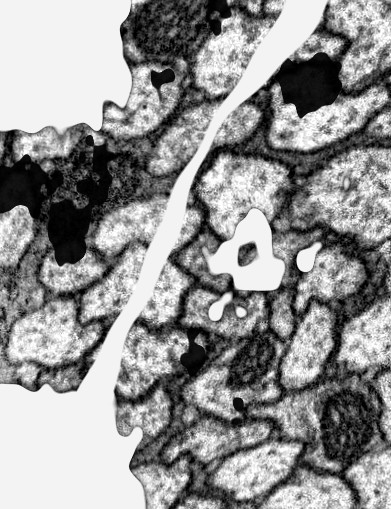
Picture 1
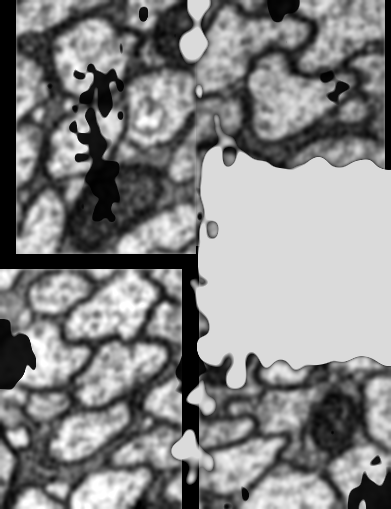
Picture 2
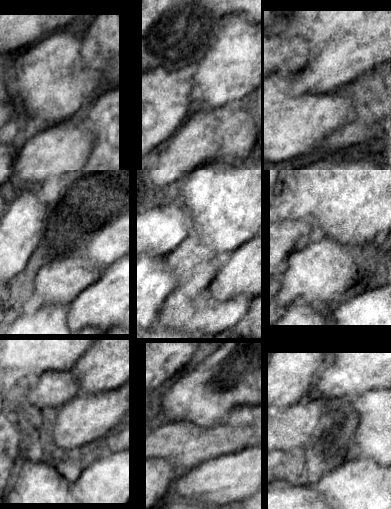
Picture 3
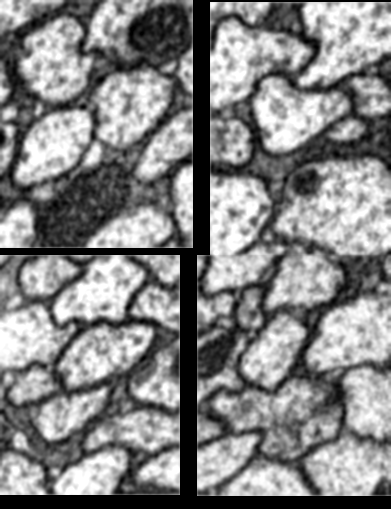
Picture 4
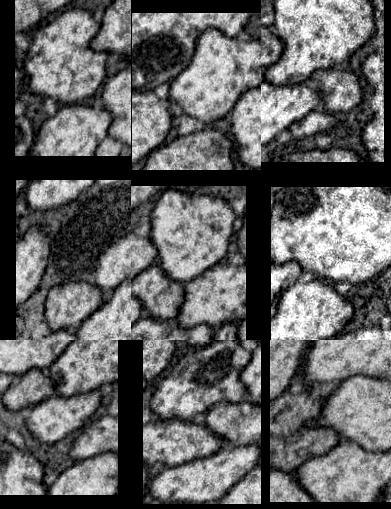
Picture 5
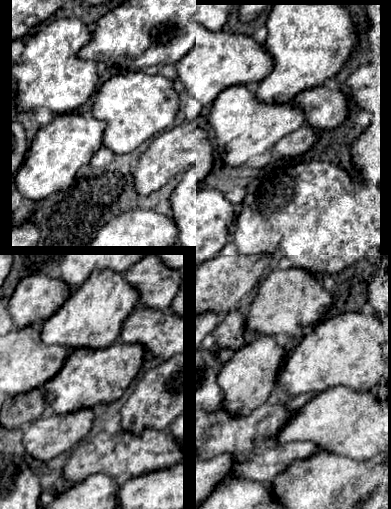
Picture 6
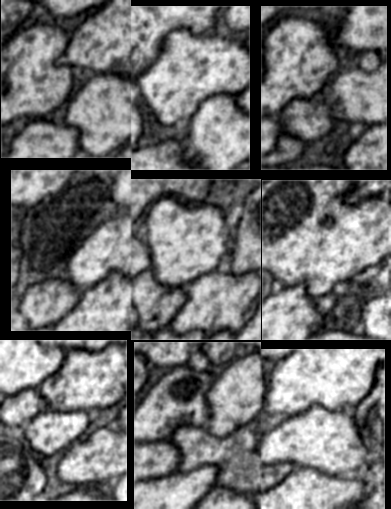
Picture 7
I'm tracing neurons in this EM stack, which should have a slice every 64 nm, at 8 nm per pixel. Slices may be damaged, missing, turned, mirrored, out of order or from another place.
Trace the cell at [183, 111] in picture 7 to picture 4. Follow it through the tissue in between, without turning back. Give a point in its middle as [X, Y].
[239, 56]

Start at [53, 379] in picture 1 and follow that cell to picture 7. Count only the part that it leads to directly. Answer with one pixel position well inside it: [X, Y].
[14, 411]

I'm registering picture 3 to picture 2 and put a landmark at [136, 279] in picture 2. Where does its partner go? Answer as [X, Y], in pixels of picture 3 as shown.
[156, 263]

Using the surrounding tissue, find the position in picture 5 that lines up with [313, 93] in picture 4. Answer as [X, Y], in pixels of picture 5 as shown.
[292, 83]

